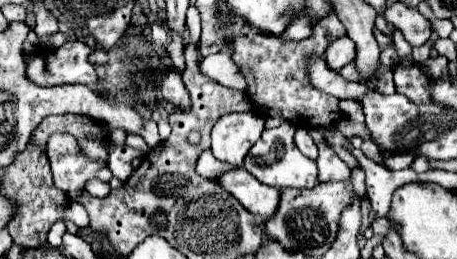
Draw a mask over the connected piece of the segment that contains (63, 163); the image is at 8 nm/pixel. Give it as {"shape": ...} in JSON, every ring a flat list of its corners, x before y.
{"shape":[[55,133,47,143,47,157,51,163,51,175,55,185,69,193,71,199,85,189,85,181,101,179,111,181,111,171,105,161,89,159,81,153,77,139,69,133]]}

